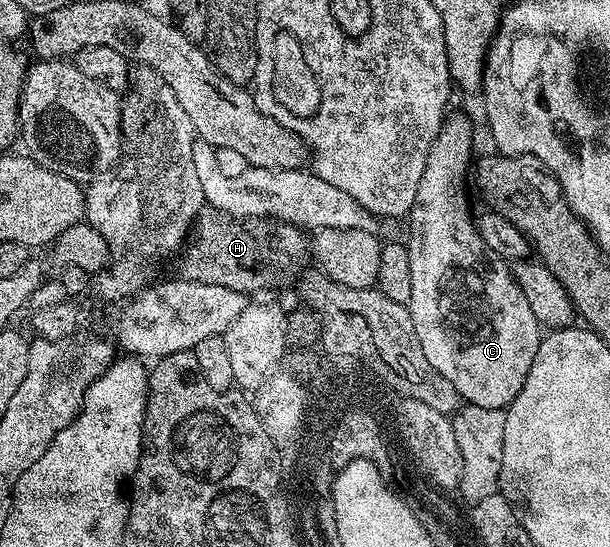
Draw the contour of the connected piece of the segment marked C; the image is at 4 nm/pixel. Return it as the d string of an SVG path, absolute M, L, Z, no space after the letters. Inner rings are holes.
M447 114L442 124L442 130L438 132L438 140L430 147L430 156L424 165L424 177L420 177L420 189L416 189L416 201L408 216L408 224L410 223L408 261L412 263L412 297L408 306L414 326L414 335L420 341L420 349L424 349L424 357L428 357L428 365L432 365L432 369L436 373L440 373L440 377L452 381L456 393L466 403L480 405L484 409L505 409L516 397L516 393L520 393L520 389L528 377L528 369L532 369L532 361L542 344L544 331L536 321L536 313L532 313L532 308L529 307L528 299L524 297L520 285L514 279L511 264L493 249L486 247L485 241L481 239L475 224L472 222L472 217L470 221L470 203L466 200L466 183L468 187L468 172L472 167L470 146L473 143L469 121L462 115Z

